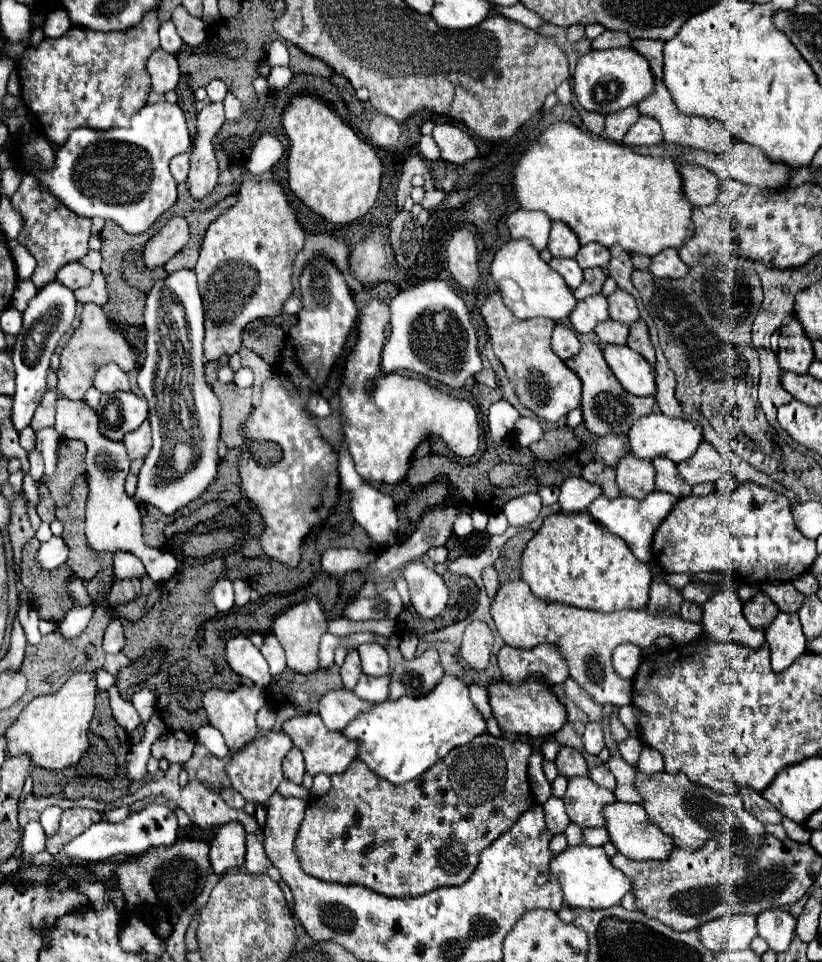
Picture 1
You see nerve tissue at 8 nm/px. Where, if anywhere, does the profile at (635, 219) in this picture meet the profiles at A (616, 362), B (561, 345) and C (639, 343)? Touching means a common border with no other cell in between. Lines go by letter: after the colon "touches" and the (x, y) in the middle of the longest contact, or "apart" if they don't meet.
A: apart
B: apart
C: apart

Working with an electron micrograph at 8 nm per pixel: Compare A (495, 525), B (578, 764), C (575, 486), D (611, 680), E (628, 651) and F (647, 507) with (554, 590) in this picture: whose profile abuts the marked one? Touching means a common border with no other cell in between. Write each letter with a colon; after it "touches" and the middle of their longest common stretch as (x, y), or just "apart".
A: apart
B: apart
C: touches (573, 512)
D: touches (575, 605)
E: apart
F: touches (616, 535)

